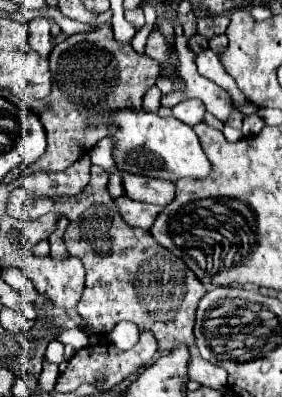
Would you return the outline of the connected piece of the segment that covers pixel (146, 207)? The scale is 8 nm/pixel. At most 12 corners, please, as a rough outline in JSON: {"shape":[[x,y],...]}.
{"shape":[[115,198],[123,220],[149,230],[161,206]]}

